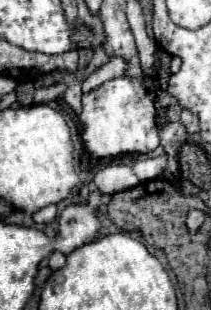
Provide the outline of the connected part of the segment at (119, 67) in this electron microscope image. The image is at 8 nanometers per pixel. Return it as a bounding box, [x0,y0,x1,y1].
[82,57,128,93]

